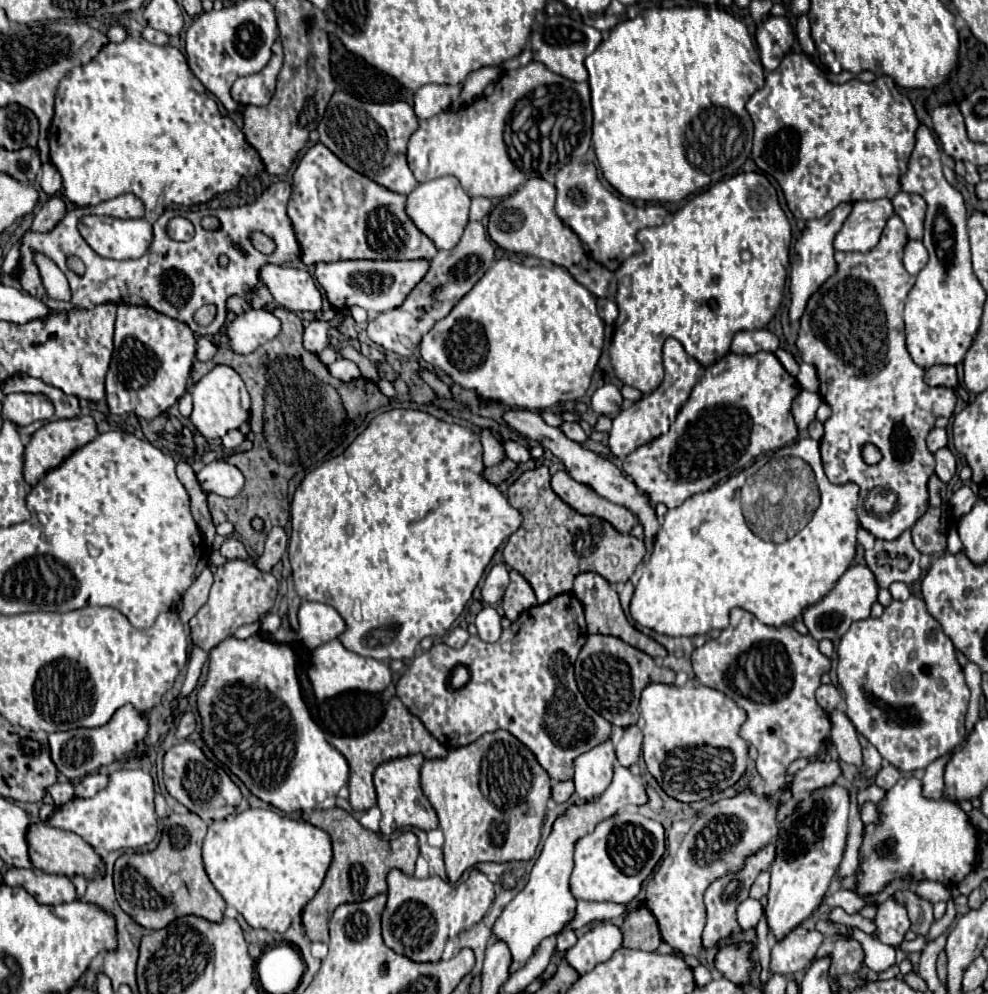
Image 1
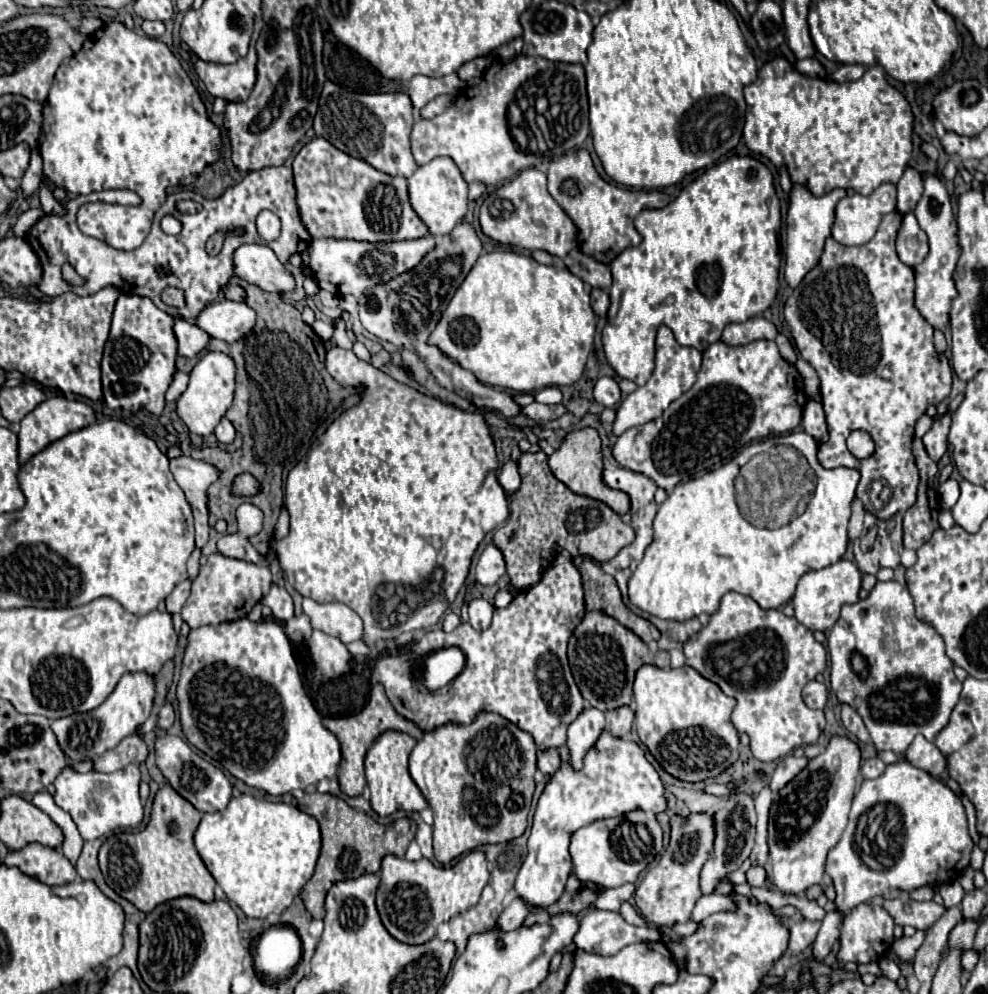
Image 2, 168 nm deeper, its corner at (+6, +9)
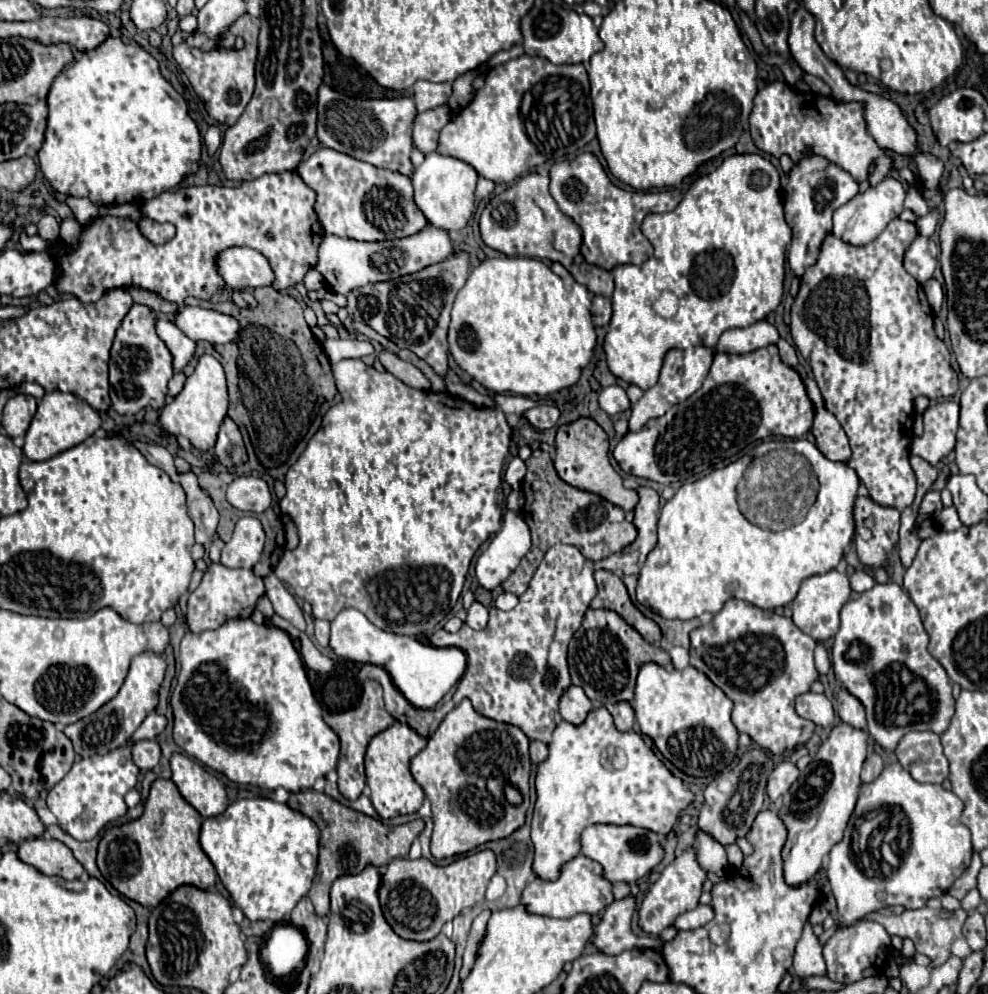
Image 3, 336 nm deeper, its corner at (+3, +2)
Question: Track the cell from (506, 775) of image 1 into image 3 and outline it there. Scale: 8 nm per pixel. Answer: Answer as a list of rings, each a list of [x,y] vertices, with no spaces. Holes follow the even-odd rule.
[[[464,699],[454,711],[450,711],[436,733],[428,739],[428,745],[412,759],[410,771],[416,783],[424,789],[428,801],[432,803],[432,819],[434,831],[430,849],[436,859],[454,857],[460,853],[468,853],[486,841],[504,839],[514,833],[526,817],[528,809],[528,777],[530,777],[530,755],[528,755],[528,737],[510,723],[492,721],[474,711],[470,699]],[[510,783],[522,795],[520,805],[510,805],[504,797],[504,785]]]

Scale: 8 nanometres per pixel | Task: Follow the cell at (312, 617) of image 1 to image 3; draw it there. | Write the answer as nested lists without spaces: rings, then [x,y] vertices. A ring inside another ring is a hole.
[[[344,609],[332,621],[330,649],[338,657],[346,657],[356,663],[372,663],[386,669],[396,689],[418,709],[436,707],[438,701],[458,683],[466,669],[466,655],[458,647],[438,649],[432,645],[424,645],[414,637],[382,631],[356,609]]]

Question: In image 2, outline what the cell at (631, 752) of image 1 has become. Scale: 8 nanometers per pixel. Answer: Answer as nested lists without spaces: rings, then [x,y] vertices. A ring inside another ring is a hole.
[[[629,706],[607,712],[605,718],[607,718],[607,724],[609,724],[609,732],[617,738],[625,738],[633,728],[633,710]]]

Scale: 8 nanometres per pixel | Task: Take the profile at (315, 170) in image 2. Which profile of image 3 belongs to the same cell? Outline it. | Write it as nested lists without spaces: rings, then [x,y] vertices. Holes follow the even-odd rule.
[[[320,147],[296,171],[318,195],[316,213],[326,233],[356,241],[386,241],[414,235],[428,223],[414,203],[410,177],[398,171],[374,167],[328,147]]]

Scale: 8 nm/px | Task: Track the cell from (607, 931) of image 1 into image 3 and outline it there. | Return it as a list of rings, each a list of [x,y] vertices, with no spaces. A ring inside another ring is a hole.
[[[628,895],[616,899],[606,907],[602,921],[596,925],[596,947],[606,955],[618,955],[626,949],[646,949],[656,947],[660,941],[656,937],[636,937],[630,931],[630,917],[636,909],[636,897]]]

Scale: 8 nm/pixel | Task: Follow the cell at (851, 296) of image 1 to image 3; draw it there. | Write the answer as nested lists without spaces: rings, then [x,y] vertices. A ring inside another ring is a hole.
[[[894,219],[888,223],[888,227],[874,239],[870,241],[868,245],[860,245],[860,247],[854,247],[838,237],[834,237],[832,233],[824,237],[822,241],[822,247],[820,247],[820,255],[818,255],[818,261],[806,269],[808,273],[808,279],[806,279],[806,273],[802,275],[802,285],[800,285],[800,293],[798,297],[794,299],[794,305],[792,305],[792,311],[790,311],[790,333],[792,333],[792,339],[794,339],[794,345],[796,349],[802,353],[802,357],[806,359],[806,363],[810,365],[812,369],[812,375],[822,391],[822,397],[824,397],[824,403],[826,403],[826,409],[830,413],[836,415],[836,419],[840,421],[842,429],[846,431],[848,439],[850,439],[850,447],[852,447],[852,459],[848,461],[848,465],[858,473],[860,481],[866,485],[868,489],[868,495],[880,503],[880,505],[886,505],[886,507],[896,507],[896,509],[904,509],[908,507],[912,501],[914,501],[914,493],[916,493],[916,475],[908,463],[908,445],[912,441],[912,407],[914,407],[914,399],[918,395],[926,395],[928,399],[936,399],[940,393],[942,393],[942,399],[948,399],[952,397],[956,391],[958,391],[958,377],[956,377],[956,371],[952,369],[950,365],[950,351],[948,347],[944,345],[944,341],[940,341],[934,333],[934,315],[932,315],[932,307],[928,305],[926,301],[926,295],[924,295],[924,289],[922,285],[906,273],[902,261],[904,261],[904,251],[910,247],[912,239],[918,237],[918,231],[916,231],[916,225],[914,223],[908,223],[908,221],[900,221],[900,219]]]

